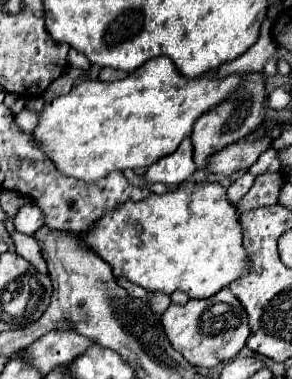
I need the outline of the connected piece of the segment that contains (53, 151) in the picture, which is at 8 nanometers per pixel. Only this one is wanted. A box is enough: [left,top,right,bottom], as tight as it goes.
[32,56,242,182]

